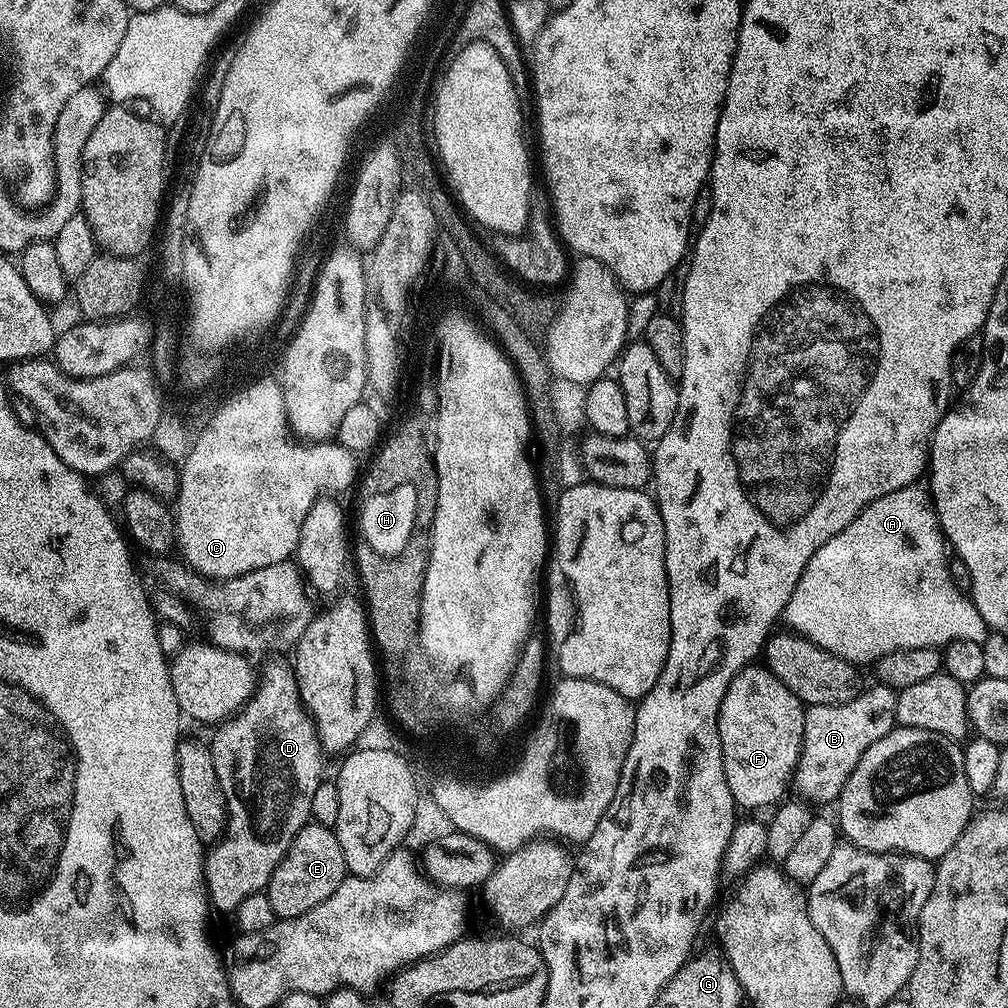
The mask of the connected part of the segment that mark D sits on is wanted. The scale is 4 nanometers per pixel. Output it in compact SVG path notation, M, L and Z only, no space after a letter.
M280 660L265 666L252 697L213 732L210 747L222 794L226 794L228 827L207 853L204 882L215 911L232 914L242 898L267 889L290 842L309 823L314 790L326 776L326 748L301 699L295 671Z

